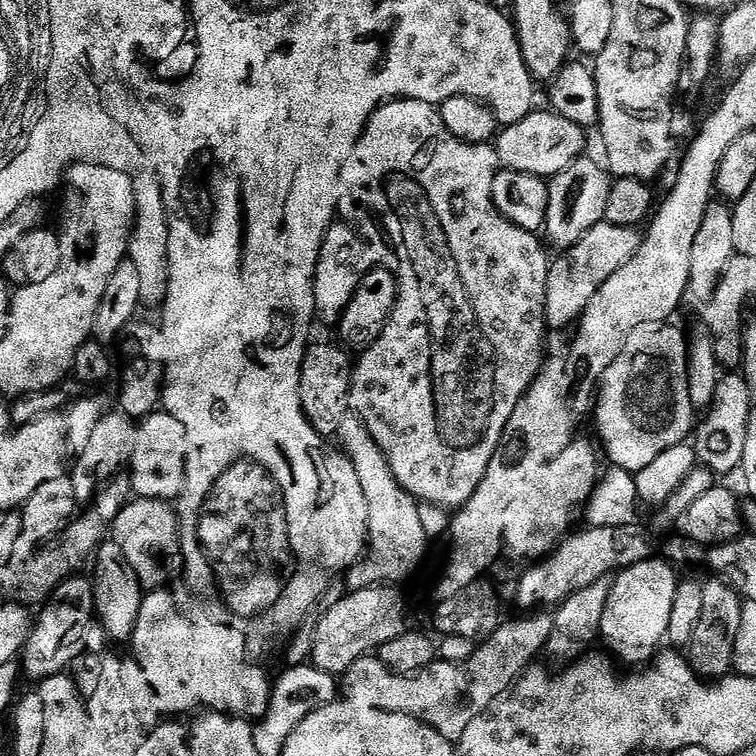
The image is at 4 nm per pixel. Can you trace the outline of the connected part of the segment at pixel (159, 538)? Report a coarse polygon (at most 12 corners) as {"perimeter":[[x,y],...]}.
{"perimeter":[[133,499],[111,531],[145,591],[171,581],[180,522]]}

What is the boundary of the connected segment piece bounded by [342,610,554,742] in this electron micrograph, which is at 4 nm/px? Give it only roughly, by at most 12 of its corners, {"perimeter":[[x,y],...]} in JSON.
{"perimeter":[[553,613],[501,623],[469,660],[411,676],[379,655],[342,674],[351,703],[453,742],[548,647]]}

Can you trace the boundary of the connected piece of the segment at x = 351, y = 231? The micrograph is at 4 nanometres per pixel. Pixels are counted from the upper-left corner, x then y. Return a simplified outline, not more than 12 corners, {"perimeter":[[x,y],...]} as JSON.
{"perimeter":[[347,222],[328,227],[316,267],[317,317],[339,325],[378,257]]}

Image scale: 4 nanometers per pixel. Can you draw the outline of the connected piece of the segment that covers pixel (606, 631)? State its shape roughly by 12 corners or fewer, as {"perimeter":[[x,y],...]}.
{"perimeter":[[653,558],[613,579],[600,636],[647,665],[665,643],[678,583]]}

